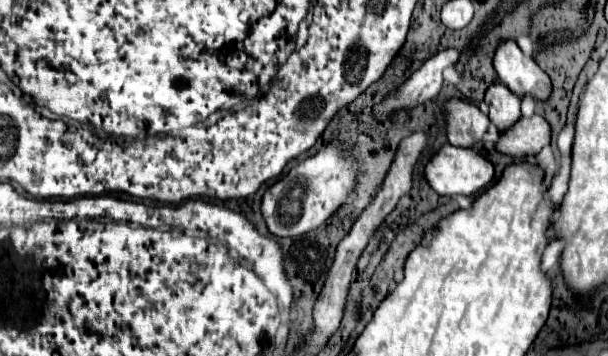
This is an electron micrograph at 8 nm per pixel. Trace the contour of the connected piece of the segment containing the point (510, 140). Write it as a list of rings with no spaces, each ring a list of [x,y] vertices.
[[[521,117],[515,127],[501,133],[497,141],[497,149],[505,155],[513,155],[519,159],[535,157],[543,147],[551,143],[551,125],[541,117]]]

